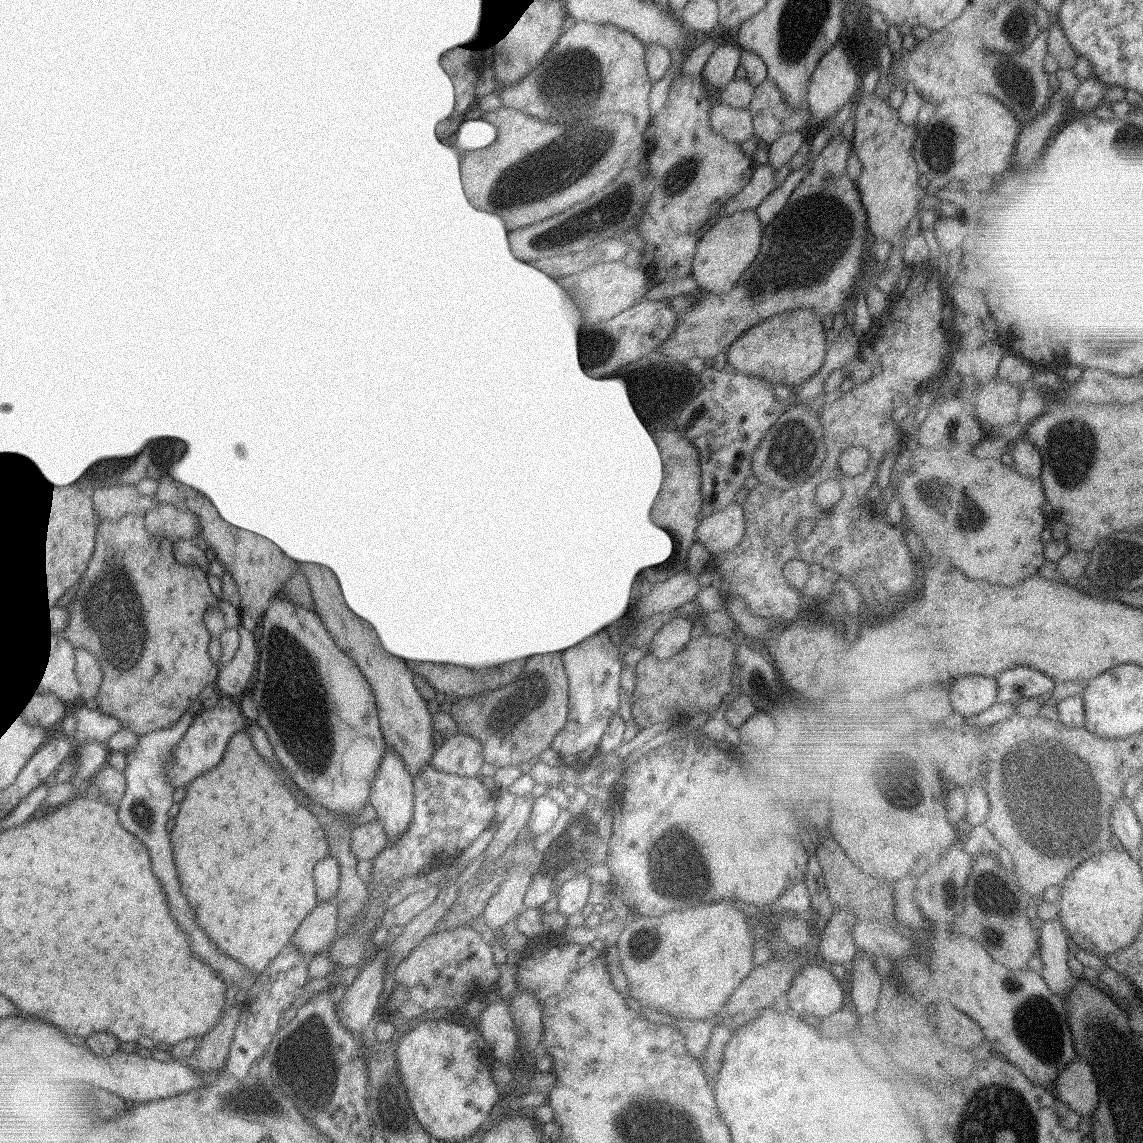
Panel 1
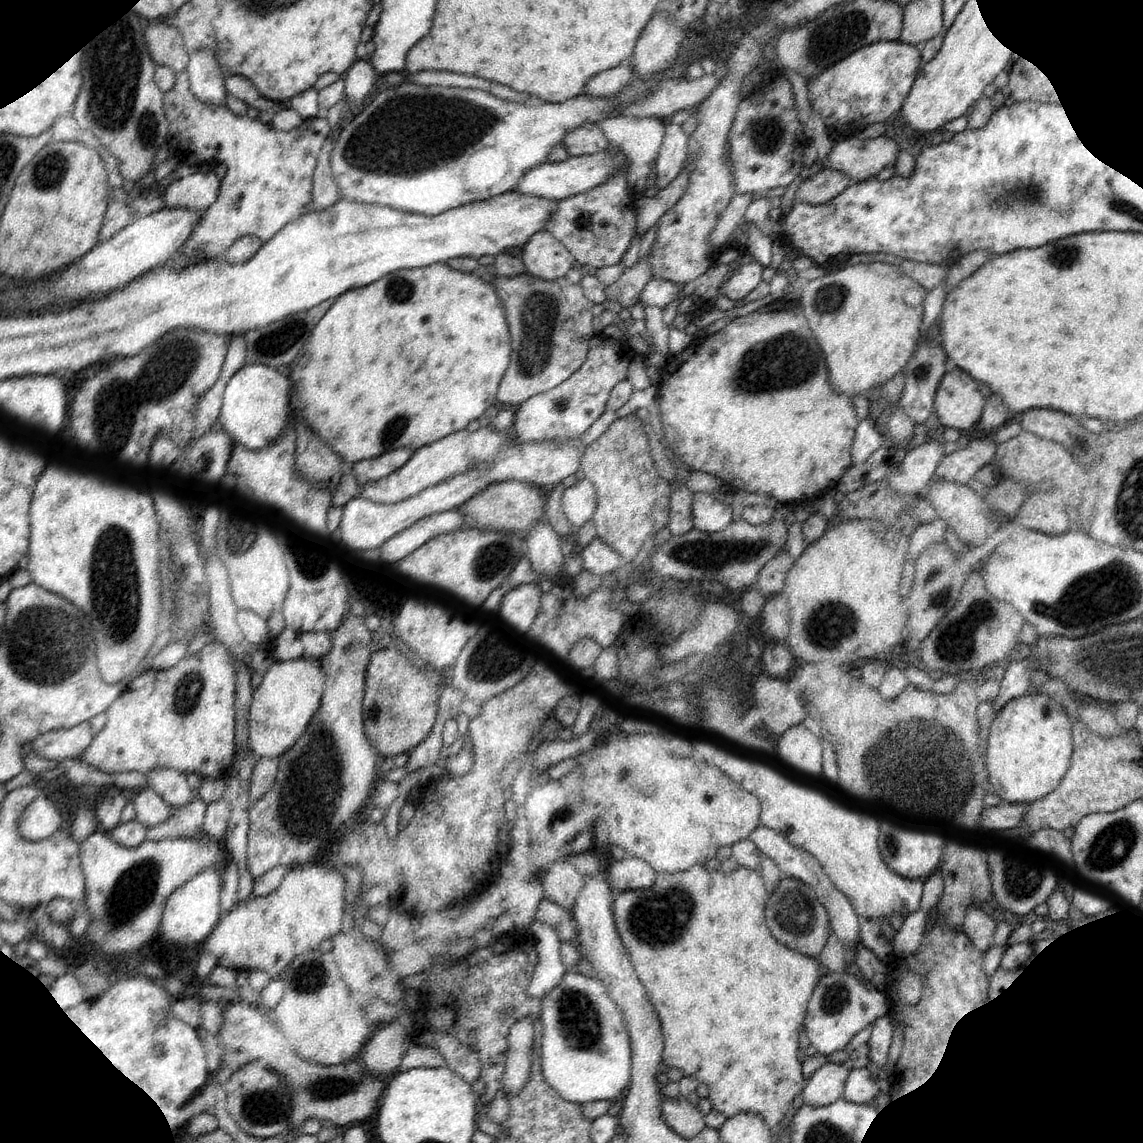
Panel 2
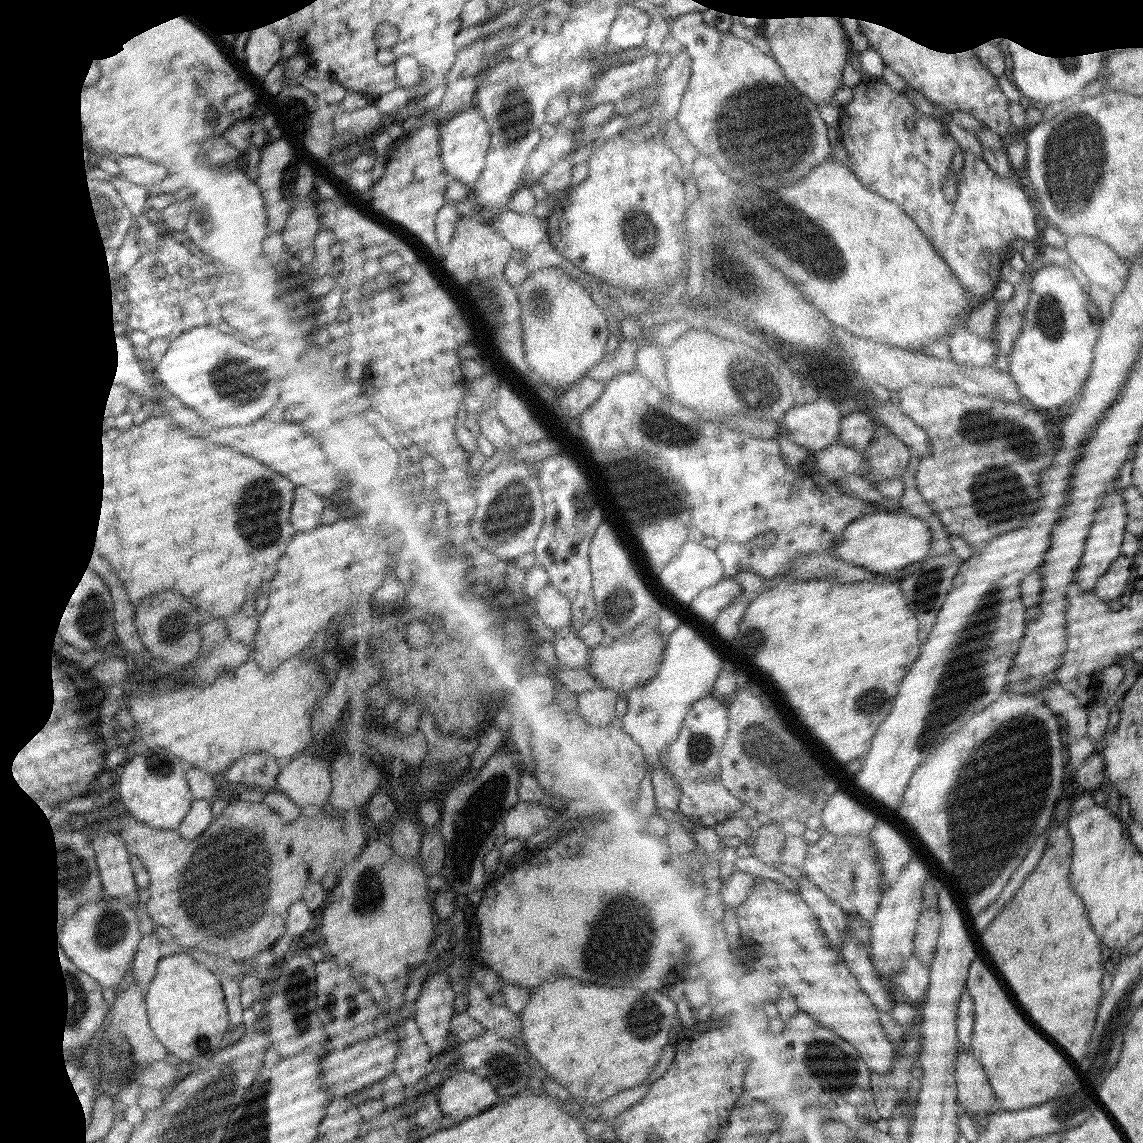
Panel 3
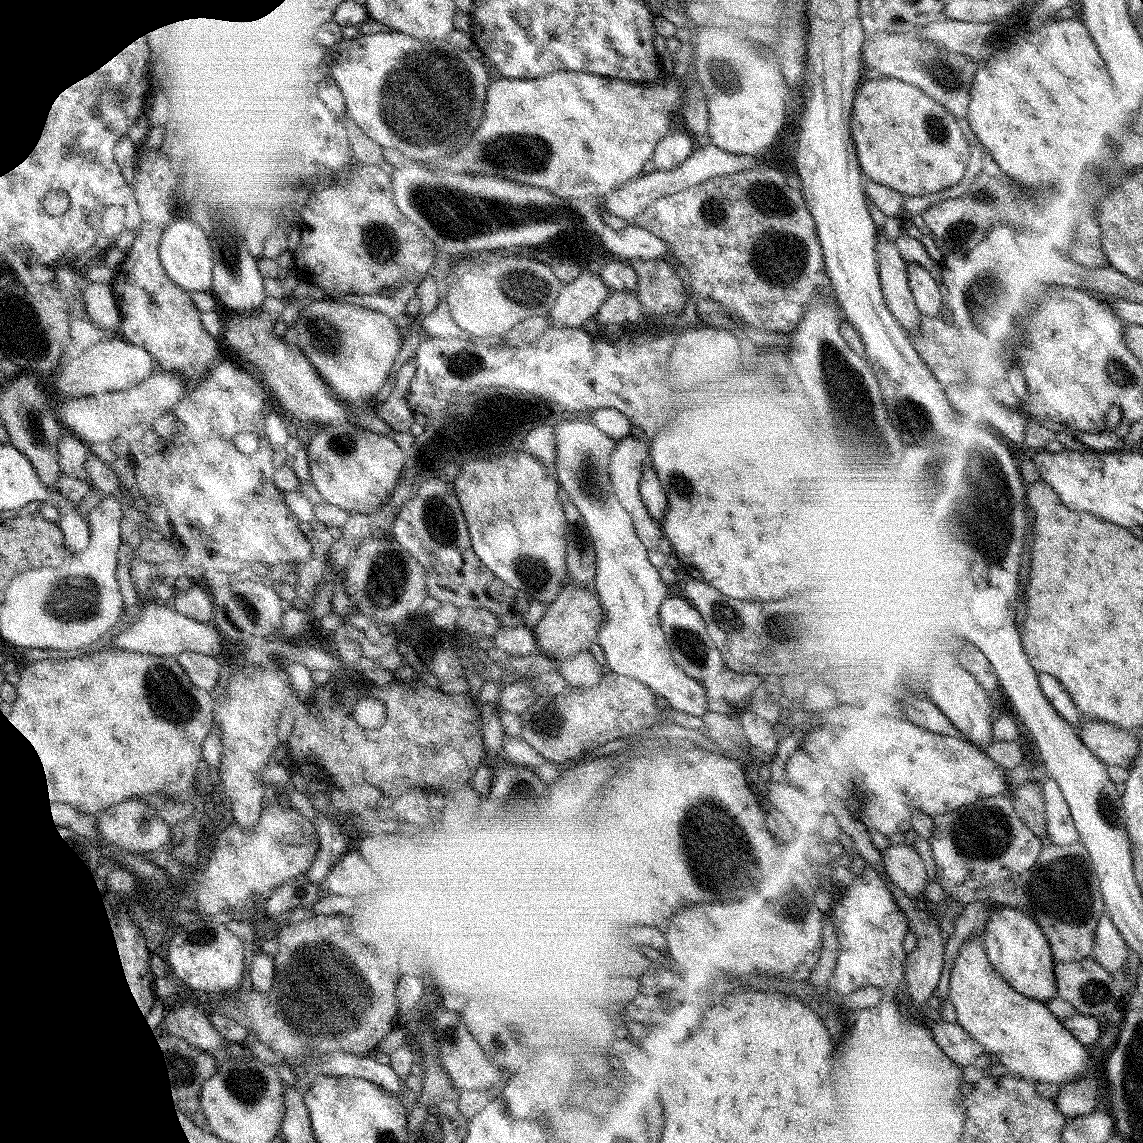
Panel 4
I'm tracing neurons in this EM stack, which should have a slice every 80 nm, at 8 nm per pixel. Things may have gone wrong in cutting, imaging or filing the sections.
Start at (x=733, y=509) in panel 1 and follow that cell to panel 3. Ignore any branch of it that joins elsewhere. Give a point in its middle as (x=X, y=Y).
(x=556, y=610)

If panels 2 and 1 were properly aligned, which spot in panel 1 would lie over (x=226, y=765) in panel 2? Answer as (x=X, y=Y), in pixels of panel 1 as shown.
(x=749, y=179)

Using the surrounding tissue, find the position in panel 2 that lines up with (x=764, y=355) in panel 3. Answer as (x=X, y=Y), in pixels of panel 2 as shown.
(x=212, y=536)

